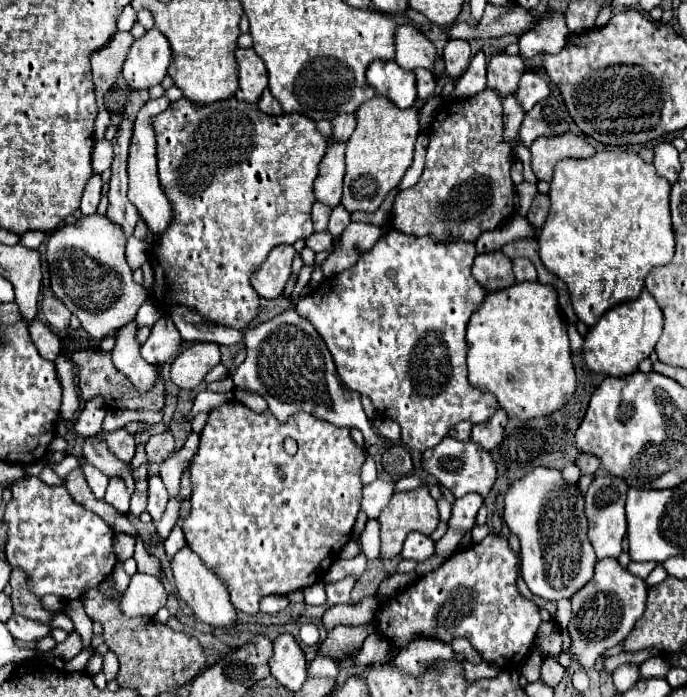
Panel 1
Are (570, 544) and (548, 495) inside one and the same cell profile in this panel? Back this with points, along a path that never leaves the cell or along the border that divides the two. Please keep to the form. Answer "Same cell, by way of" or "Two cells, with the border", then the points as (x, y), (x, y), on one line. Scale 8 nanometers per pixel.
Same cell, by way of (564, 504)

